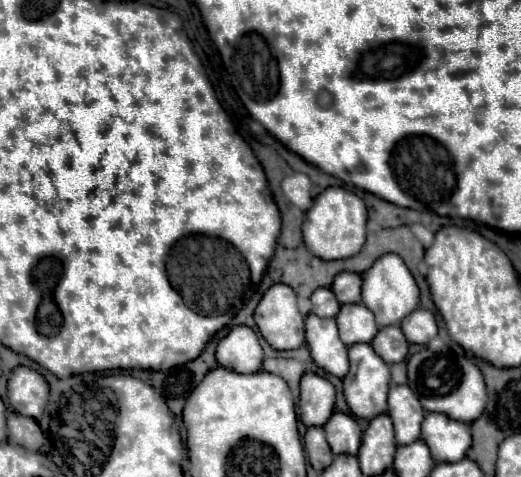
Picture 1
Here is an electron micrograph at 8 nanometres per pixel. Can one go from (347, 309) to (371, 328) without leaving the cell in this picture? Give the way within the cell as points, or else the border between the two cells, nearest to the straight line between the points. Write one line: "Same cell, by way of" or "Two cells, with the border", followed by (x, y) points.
Same cell, by way of (355, 322)

